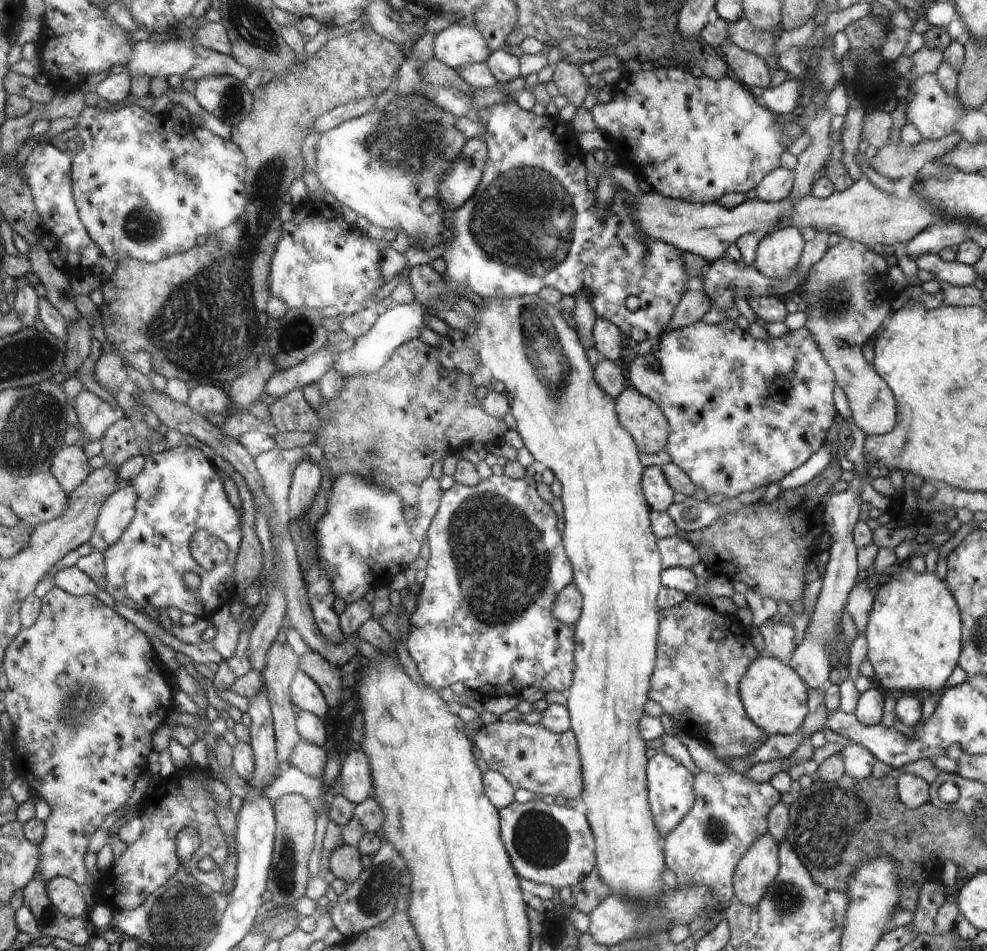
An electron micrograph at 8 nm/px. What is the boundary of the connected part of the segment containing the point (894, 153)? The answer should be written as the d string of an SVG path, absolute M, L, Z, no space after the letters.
M953 131L946 137L930 141L922 139L914 146L906 144L885 145L878 149L876 156L869 160L870 166L891 181L905 176L916 177L924 165L940 159L944 154L954 151L962 141L958 132Z

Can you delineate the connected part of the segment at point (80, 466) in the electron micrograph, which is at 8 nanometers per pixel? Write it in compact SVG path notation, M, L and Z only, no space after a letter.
M83 444L64 448L56 458L51 472L67 490L68 495L71 496L79 490L88 481L92 472Z

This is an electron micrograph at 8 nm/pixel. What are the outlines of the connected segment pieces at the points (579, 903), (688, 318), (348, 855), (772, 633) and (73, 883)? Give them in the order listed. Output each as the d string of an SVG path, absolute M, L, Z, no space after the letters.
M593 871L583 883L572 887L572 898L574 898L574 907L584 913L592 913L605 899L613 894L610 886L603 884L602 878L598 872Z
M687 290L674 312L674 319L666 326L666 331L685 328L700 321L712 306L711 301L701 291Z
M349 845L334 848L329 856L330 877L343 879L347 885L352 885L364 870L361 856L358 848Z
M770 619L760 626L766 648L762 654L788 663L798 645L794 642L795 633L789 625L774 623Z
M57 877L49 882L48 895L52 903L69 918L87 918L92 907L84 894L80 883L71 877Z

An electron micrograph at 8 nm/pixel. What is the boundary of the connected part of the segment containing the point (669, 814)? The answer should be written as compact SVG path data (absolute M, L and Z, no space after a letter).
M661 750L648 760L647 784L652 784L651 812L656 812L655 826L659 830L660 844L662 844L666 836L688 816L693 808L695 803L694 776L690 770Z

